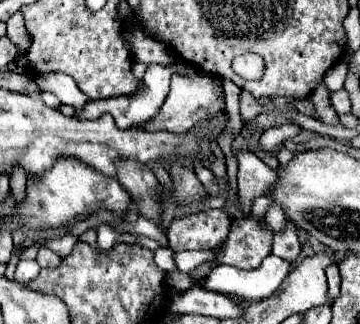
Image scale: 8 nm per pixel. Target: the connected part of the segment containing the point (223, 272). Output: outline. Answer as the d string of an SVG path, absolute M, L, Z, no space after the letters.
M275 255L265 257L261 267L253 271L219 265L211 269L211 273L203 279L203 287L207 291L243 297L247 303L263 301L279 289L279 285L291 273L291 269L293 269L291 261L285 261Z

